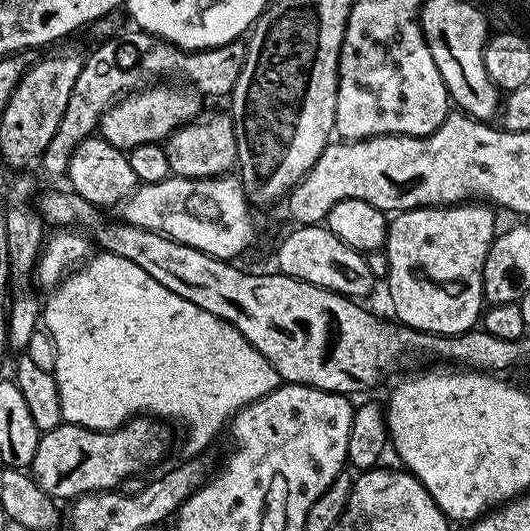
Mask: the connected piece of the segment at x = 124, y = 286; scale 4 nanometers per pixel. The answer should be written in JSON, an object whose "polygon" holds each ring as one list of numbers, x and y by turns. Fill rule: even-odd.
{"polygon":[[96,253,87,261,80,264,71,275,64,278,59,285,51,288,49,299,45,298,42,303,42,327,52,339,53,349,56,350,56,367,54,374,58,385,58,397,62,405,62,420,66,423,73,423,79,427,85,427,91,431,113,431,116,427,127,423,129,419,137,417,155,417,160,421,167,421,169,424,177,423,180,431,180,451,184,457,200,457,205,453,208,442,219,433,225,430,232,416,236,415,246,405,266,397,273,389,281,386,282,380,274,365,254,345,242,337,240,330,230,325,224,319,214,317,206,313,206,309,198,309,194,301,186,301,186,297,178,297,178,293,170,293,166,285,158,285,146,269,138,269,134,261,126,261,126,257,109,255,107,253]]}

